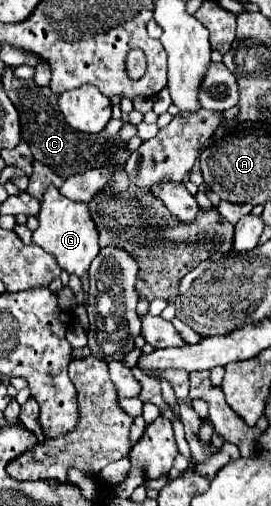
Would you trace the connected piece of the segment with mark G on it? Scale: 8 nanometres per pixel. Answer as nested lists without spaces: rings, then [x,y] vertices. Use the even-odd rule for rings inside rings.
[[[48,186],[42,200],[40,214],[38,214],[38,222],[40,226],[34,232],[34,244],[38,244],[48,254],[52,254],[62,270],[66,270],[68,274],[76,274],[82,280],[82,284],[88,286],[90,262],[100,252],[98,230],[88,212],[88,204],[70,202],[68,198],[62,198],[62,194],[58,194],[58,188]]]

